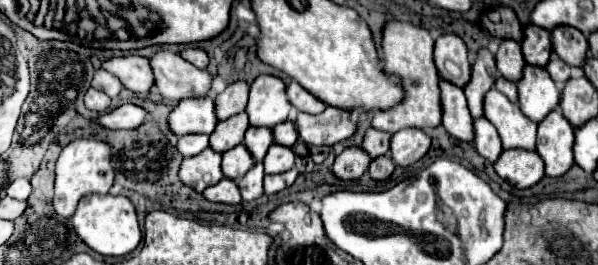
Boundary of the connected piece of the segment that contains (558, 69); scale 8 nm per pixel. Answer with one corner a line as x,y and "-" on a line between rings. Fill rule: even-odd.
554,52
550,56
550,62
546,64
546,70
548,70
548,74
552,76
552,80
556,82
558,88
562,88
564,82
570,78
570,66
566,62
562,62

